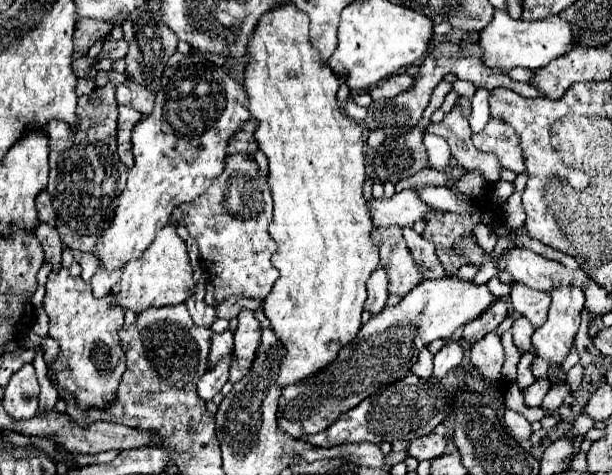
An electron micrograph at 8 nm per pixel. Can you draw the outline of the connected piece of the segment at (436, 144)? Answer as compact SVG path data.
M424 133L424 145L428 149L428 161L430 161L430 167L436 169L436 171L444 171L444 167L448 165L450 161L450 149L448 149L448 143L438 137L438 135L432 135L432 133Z

